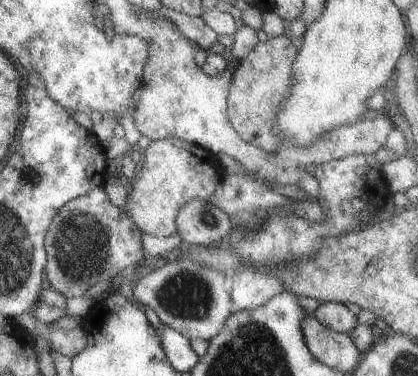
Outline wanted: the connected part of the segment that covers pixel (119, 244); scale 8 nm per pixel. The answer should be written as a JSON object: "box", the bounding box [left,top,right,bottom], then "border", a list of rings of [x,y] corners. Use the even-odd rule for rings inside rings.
{"box":[44,187,141,299],"border":[[[101,187],[92,188],[62,204],[51,218],[44,238],[45,278],[66,299],[83,295],[93,284],[112,280],[141,261],[141,235],[126,212],[109,202]]]}

